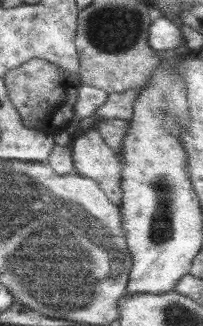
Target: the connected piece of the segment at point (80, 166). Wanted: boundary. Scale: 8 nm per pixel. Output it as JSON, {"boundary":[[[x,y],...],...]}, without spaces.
{"boundary":[[[93,126],[72,137],[70,148],[75,172],[93,179],[114,204],[121,202],[123,191],[119,184],[122,158],[102,138]]]}

